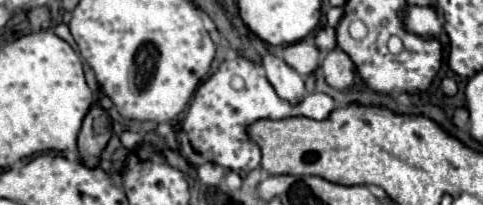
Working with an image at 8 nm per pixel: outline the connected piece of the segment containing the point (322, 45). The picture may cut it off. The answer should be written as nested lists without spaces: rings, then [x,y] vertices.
[[[330,26],[320,28],[320,30],[316,32],[314,42],[316,42],[316,46],[318,46],[318,50],[320,50],[322,54],[328,54],[332,48],[336,48],[336,32],[334,32],[334,28],[330,28]]]

